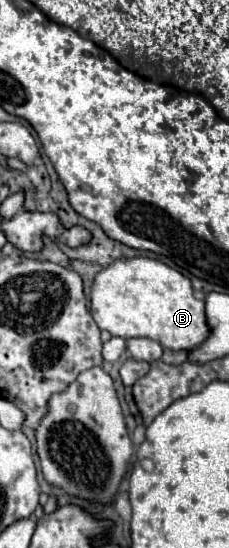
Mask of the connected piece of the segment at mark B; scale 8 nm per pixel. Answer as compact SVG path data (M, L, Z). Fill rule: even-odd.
M153 258L115 260L103 268L93 282L91 314L97 326L113 336L145 336L175 352L189 352L203 344L211 334L205 316L205 302L193 296L191 280Z

